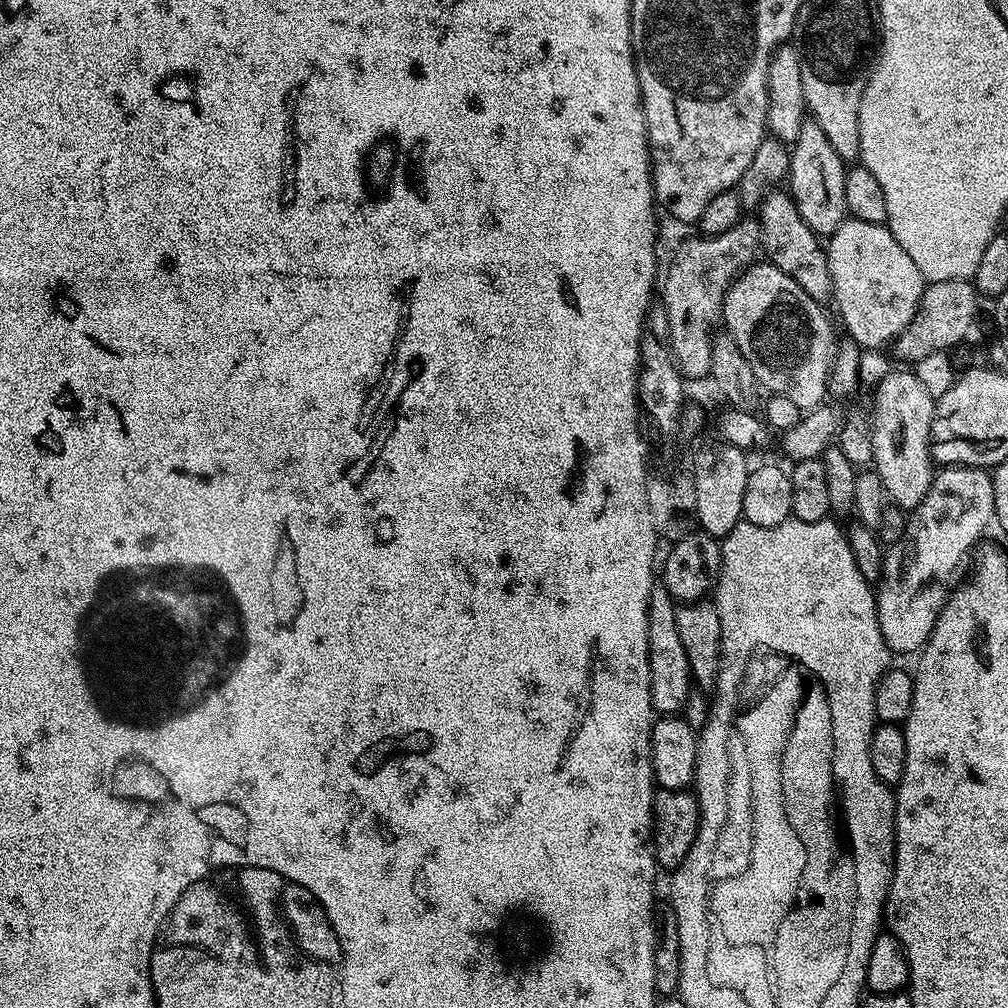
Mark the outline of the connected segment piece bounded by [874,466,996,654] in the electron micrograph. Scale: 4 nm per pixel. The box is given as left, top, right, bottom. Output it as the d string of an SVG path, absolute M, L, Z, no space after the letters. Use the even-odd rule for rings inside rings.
M948 466L933 475L930 490L926 490L922 502L918 507L911 509L906 520L906 541L908 540L908 548L912 553L909 554L904 569L900 572L899 554L889 551L884 558L884 575L880 577L874 588L878 626L882 630L882 638L886 642L889 653L916 654L928 643L938 622L938 614L944 609L944 603L948 601L950 585L953 583L952 575L955 574L956 567L963 562L964 555L968 551L971 553L981 543L980 535L987 530L988 523L990 525L993 523L995 514L992 478L985 469Z

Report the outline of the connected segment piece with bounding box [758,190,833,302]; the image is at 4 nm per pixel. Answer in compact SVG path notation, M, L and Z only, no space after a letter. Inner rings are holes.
M772 190L758 205L760 221L760 242L767 263L778 266L782 274L790 274L812 300L828 302L833 299L832 279L825 245L818 239L816 233L802 222L802 214L798 214L796 204L791 195L784 190ZM781 191L781 192L780 192ZM820 243L820 244L819 244Z

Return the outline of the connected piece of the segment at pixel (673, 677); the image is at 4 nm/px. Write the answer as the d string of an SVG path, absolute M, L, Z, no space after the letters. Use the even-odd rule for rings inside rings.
M653 583L648 603L648 653L650 654L650 698L652 707L660 714L676 714L694 692L690 662L685 647L678 638L675 614L678 604L667 592L663 583Z

